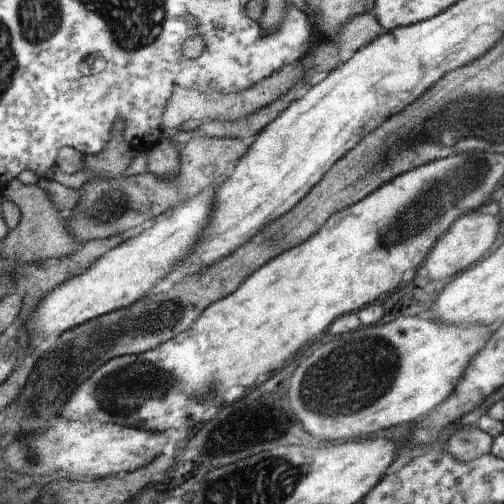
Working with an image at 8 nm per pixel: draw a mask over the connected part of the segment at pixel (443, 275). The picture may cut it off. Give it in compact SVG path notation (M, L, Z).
M480 210L470 211L459 216L451 227L436 241L431 248L429 255L422 264L427 275L432 280L450 280L462 271L478 263L478 260L484 258L484 254L490 250L490 246L496 240L496 234L500 231L498 228L500 220L496 215L486 214Z

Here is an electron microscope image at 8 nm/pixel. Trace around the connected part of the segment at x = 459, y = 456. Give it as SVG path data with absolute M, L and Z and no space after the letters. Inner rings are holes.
M462 426L450 440L444 442L443 447L446 454L454 457L458 462L467 463L490 454L492 443L493 438L476 426Z

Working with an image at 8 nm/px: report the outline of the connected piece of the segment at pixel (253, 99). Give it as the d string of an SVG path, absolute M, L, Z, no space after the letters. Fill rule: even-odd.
M303 60L296 61L291 65L284 65L280 70L273 72L267 79L261 80L254 86L240 91L239 93L220 93L220 92L202 92L196 90L176 89L168 99L166 108L163 112L162 128L176 128L186 120L208 118L219 121L240 120L243 116L257 111L260 107L269 105L279 96L282 96L287 90L290 90L305 73L305 67L302 66Z

